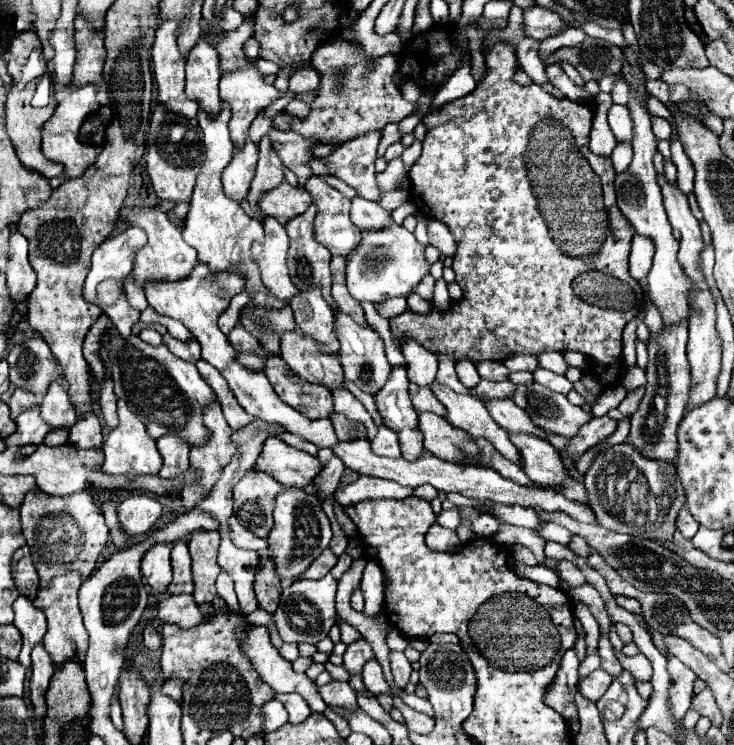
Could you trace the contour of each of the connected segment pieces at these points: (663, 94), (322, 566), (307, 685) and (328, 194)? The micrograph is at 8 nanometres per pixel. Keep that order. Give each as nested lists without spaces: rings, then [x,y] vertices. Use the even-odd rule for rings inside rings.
[[[646,80],[646,90],[648,90],[650,96],[658,98],[662,104],[672,108],[670,98],[668,98],[668,84],[666,82],[662,82],[662,80]]]
[[[326,548],[326,550],[310,564],[310,568],[306,568],[306,570],[302,572],[300,578],[310,578],[310,580],[322,578],[322,576],[326,576],[326,574],[336,566],[336,562],[338,562],[338,558],[334,556],[334,552],[332,552],[330,548]]]
[[[248,626],[248,628],[246,628],[246,642],[244,642],[242,646],[244,646],[244,652],[246,652],[246,656],[250,658],[250,662],[256,664],[254,668],[260,672],[260,678],[262,678],[266,684],[270,684],[270,688],[272,688],[274,692],[296,692],[296,694],[300,694],[300,696],[306,700],[306,704],[310,706],[312,712],[324,712],[324,710],[326,710],[324,700],[322,700],[320,694],[316,692],[316,684],[314,684],[306,674],[296,674],[296,672],[292,670],[292,664],[286,662],[286,660],[278,654],[278,650],[272,646],[268,628],[264,628],[264,626]]]
[[[314,174],[304,188],[318,206],[314,220],[316,240],[320,240],[334,256],[348,256],[360,244],[360,228],[350,220],[350,200]]]

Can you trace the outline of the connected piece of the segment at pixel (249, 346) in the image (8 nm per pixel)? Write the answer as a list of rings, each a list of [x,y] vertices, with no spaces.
[[[236,322],[236,326],[228,334],[230,344],[236,348],[236,352],[256,352],[258,350],[258,340],[242,326],[242,322]]]

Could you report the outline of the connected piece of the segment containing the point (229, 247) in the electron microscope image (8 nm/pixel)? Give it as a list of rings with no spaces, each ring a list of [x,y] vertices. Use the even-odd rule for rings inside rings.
[[[222,102],[222,110],[216,116],[198,108],[198,122],[204,132],[206,162],[196,176],[196,186],[190,200],[190,212],[184,222],[182,234],[184,234],[184,240],[198,250],[198,260],[208,264],[212,272],[220,272],[220,270],[242,272],[246,276],[246,290],[252,294],[254,290],[262,288],[262,282],[260,282],[260,272],[256,268],[256,262],[250,256],[250,248],[254,242],[264,240],[264,230],[256,218],[250,218],[236,200],[224,194],[224,188],[220,182],[222,170],[228,166],[234,154],[234,144],[228,132],[230,106]]]

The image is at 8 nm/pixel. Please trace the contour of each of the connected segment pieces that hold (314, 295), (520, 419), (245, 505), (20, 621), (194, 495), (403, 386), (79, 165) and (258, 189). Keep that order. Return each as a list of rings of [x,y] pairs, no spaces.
[[[310,288],[310,290],[302,290],[298,292],[292,300],[290,300],[290,308],[294,312],[294,320],[296,326],[312,336],[320,346],[322,352],[330,352],[330,354],[338,354],[340,344],[334,336],[334,310],[330,308],[330,304],[324,300],[322,296],[322,288]]]
[[[484,400],[484,406],[488,408],[490,416],[504,428],[510,432],[528,432],[528,434],[536,434],[544,440],[550,440],[550,444],[560,450],[564,448],[564,444],[568,442],[568,438],[562,436],[552,436],[542,432],[540,428],[536,428],[532,424],[532,420],[528,418],[528,414],[524,410],[520,410],[512,400]]]
[[[248,470],[234,486],[234,516],[256,536],[266,538],[272,530],[274,496],[284,488],[266,472]]]
[[[18,596],[14,602],[14,626],[22,634],[22,650],[18,662],[30,670],[30,650],[34,644],[42,642],[46,634],[46,616],[44,612],[40,612],[40,608],[34,606],[32,600]]]
[[[214,400],[212,404],[208,404],[208,408],[204,408],[202,420],[204,420],[204,426],[208,428],[208,432],[210,432],[210,438],[206,440],[206,444],[202,444],[202,446],[192,446],[192,448],[190,448],[190,466],[198,470],[198,482],[182,490],[182,492],[184,492],[182,502],[184,502],[184,508],[186,508],[186,510],[192,510],[194,504],[198,504],[198,500],[202,500],[204,496],[210,494],[210,490],[214,488],[216,480],[220,478],[222,468],[228,464],[228,460],[232,458],[232,452],[234,452],[234,442],[230,440],[232,428],[230,428],[228,422],[224,420],[218,400]]]
[[[394,366],[384,388],[374,394],[374,402],[384,420],[384,426],[398,434],[402,458],[416,460],[420,458],[424,446],[418,430],[418,414],[410,404],[408,384],[406,368]]]
[[[42,132],[42,152],[48,160],[64,164],[66,178],[82,176],[84,170],[96,162],[96,150],[80,142],[72,132]]]
[[[266,134],[260,140],[260,158],[258,158],[258,168],[256,168],[256,176],[252,180],[250,192],[248,192],[248,202],[252,206],[258,206],[260,196],[270,190],[276,188],[284,182],[284,164],[278,158],[278,152],[272,148],[272,140]]]

